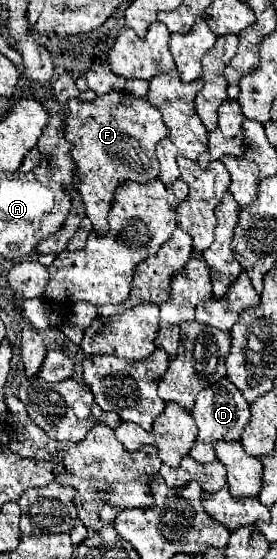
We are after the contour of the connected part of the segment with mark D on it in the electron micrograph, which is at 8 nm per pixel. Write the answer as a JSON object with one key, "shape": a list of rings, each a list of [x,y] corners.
{"shape":[[[223,378],[221,382],[217,382],[217,386],[209,386],[205,390],[201,390],[201,394],[197,394],[197,402],[193,408],[193,420],[199,428],[199,436],[197,436],[197,444],[191,450],[193,460],[197,460],[199,464],[209,464],[215,460],[215,442],[223,440],[223,442],[235,442],[241,440],[241,434],[249,422],[249,404],[245,402],[245,398],[241,398],[241,392],[227,380]]]}

